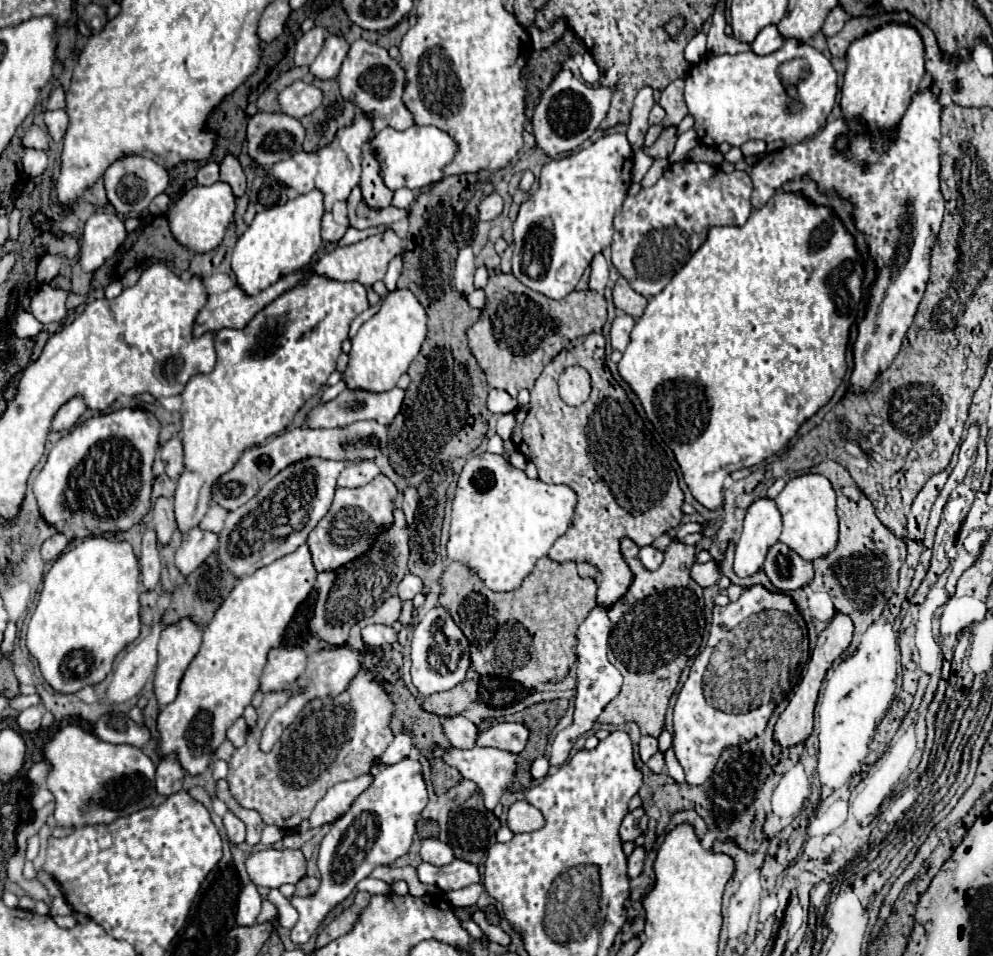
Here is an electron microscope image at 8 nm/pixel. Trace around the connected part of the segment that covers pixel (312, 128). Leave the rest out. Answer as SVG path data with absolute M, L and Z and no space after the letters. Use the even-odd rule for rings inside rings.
M312 80L312 84L324 92L324 100L318 110L300 120L306 128L306 140L302 144L306 152L314 152L328 146L334 134L340 128L350 126L356 114L356 106L340 96L336 80Z

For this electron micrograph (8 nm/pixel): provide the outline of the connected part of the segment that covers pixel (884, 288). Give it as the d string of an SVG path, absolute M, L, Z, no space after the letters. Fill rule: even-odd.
M926 90L918 92L912 98L912 104L908 106L904 118L900 120L898 138L894 142L886 138L868 138L864 134L854 134L844 118L836 118L828 122L814 138L808 138L806 142L786 146L776 152L766 152L758 158L758 162L752 166L750 178L754 182L752 190L752 204L754 208L762 208L774 192L782 190L784 184L792 182L798 176L806 176L812 180L820 194L836 194L840 198L846 198L852 202L854 208L854 226L860 234L866 236L868 254L874 260L876 266L876 278L868 286L868 300L862 320L858 322L858 334L854 340L854 368L852 376L848 380L848 390L854 394L864 394L876 376L890 366L890 362L896 358L900 350L900 342L906 334L906 330L912 324L912 318L916 314L916 308L922 300L922 294L928 284L928 270L930 270L930 252L934 242L938 240L938 230L944 216L944 198L940 192L940 104L938 98ZM838 136L850 138L850 148L846 152L834 152L832 144ZM860 164L868 164L868 172L860 168Z

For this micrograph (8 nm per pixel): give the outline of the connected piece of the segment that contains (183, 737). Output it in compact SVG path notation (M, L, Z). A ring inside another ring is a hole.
M306 544L236 582L212 622L204 628L200 652L190 662L176 700L160 710L158 732L162 738L158 750L162 754L176 752L182 768L190 774L206 770L216 748L226 740L226 730L250 704L268 652L280 646L288 622L312 592L314 582L316 570Z

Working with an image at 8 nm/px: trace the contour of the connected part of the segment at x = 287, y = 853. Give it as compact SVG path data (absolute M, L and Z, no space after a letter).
M268 848L248 858L246 870L254 884L278 888L282 884L296 884L306 876L306 858L296 848Z

